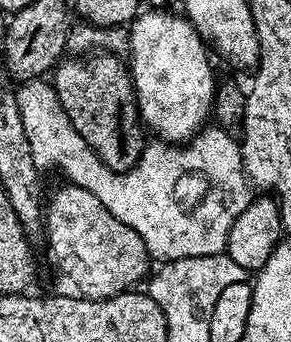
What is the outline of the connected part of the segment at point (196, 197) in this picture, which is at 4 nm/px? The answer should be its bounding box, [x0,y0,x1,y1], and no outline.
[16,79,252,263]

